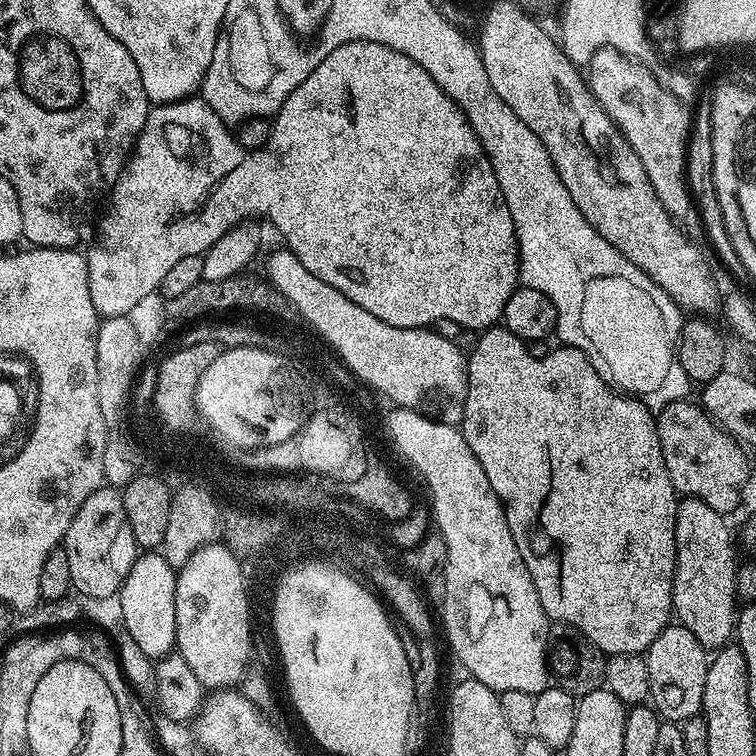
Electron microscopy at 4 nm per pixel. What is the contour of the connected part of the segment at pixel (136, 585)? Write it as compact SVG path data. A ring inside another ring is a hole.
M148 550L137 555L118 593L126 630L153 662L176 647L176 574L177 569L168 565L163 554Z

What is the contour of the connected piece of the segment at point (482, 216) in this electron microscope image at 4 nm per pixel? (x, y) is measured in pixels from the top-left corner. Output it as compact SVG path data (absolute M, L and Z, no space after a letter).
M361 40L346 42L346 46L330 50L330 54L326 54L326 58L322 58L322 62L314 66L310 78L306 78L306 82L302 82L302 86L298 86L282 102L271 121L269 140L258 149L258 155L251 156L246 163L237 166L236 172L232 172L228 180L220 183L220 188L216 188L216 160L212 160L212 152L204 152L204 156L200 156L200 152L196 152L196 156L188 156L192 148L184 148L184 144L188 144L188 140L184 140L184 120L180 120L180 112L171 108L169 103L153 107L136 138L132 154L124 165L124 172L110 193L107 201L108 213L100 220L96 241L93 242L92 249L87 249L86 252L90 298L101 317L127 316L142 298L159 289L162 278L166 278L167 272L180 259L203 256L210 246L214 246L214 242L218 242L218 238L222 238L222 234L226 234L237 224L259 218L261 221L269 220L276 227L276 232L285 240L281 241L288 251L294 253L298 262L302 262L302 266L310 270L310 274L318 274L322 282L330 282L334 290L342 290L346 298L358 302L362 310L370 310L374 318L390 326L428 328L435 325L432 324L435 320L449 320L450 323L461 324L464 328L483 330L501 323L506 302L518 287L520 271L514 218L510 218L510 210L498 186L498 178L494 178L494 170L470 122L462 114L460 107L441 90L438 82L434 82L434 78L430 78L430 74L426 74L426 70L422 70L422 66L418 66L418 62L414 62L406 54L390 50L378 42Z

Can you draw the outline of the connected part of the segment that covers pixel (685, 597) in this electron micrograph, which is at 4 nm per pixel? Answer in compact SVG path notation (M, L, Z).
M684 498L676 505L676 573L672 583L672 610L675 619L702 646L709 650L719 650L733 639L736 631L736 613L738 611L738 597L736 594L736 544L732 541L732 532L728 529L725 513L706 506L706 502Z

